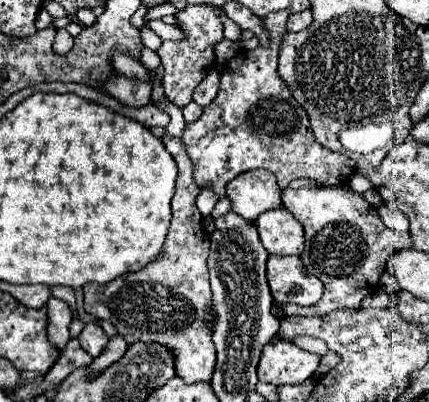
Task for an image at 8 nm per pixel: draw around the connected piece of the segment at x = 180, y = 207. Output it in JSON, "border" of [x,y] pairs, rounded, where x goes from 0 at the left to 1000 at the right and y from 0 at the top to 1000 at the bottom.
{"border":[[[380,336],[380,361],[403,386],[417,435],[408,450],[408,485],[399,495],[399,565],[380,607],[380,629],[338,669],[273,689],[249,709],[207,704],[198,724],[198,774],[226,794],[263,803],[277,833],[301,853],[366,853],[399,873],[408,893],[408,928],[436,953],[492,948],[501,908],[501,863],[492,818],[478,789],[492,764],[492,714],[483,679],[487,585],[473,570],[469,530],[455,510],[464,465],[450,445],[450,405],[431,376],[422,341]]]}

